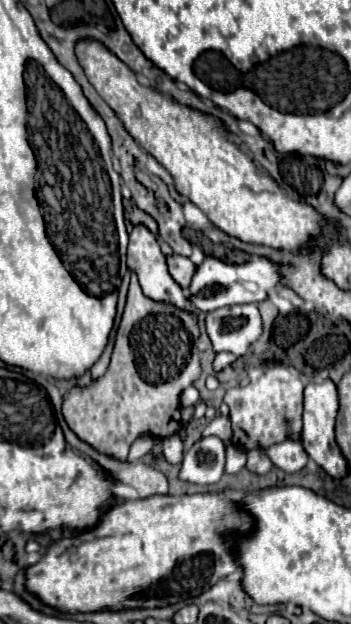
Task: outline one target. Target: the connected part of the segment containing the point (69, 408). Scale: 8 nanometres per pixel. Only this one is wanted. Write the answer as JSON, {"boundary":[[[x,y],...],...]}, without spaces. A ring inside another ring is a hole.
{"boundary":[[[132,274],[128,302],[126,302],[126,310],[124,310],[124,316],[122,316],[120,328],[118,328],[118,336],[116,336],[108,372],[86,388],[72,388],[64,398],[62,414],[64,414],[64,420],[68,422],[70,430],[80,440],[90,444],[96,452],[114,456],[120,462],[126,462],[132,442],[140,436],[150,436],[150,438],[174,436],[182,428],[180,394],[184,388],[192,386],[202,374],[200,360],[196,360],[192,354],[196,334],[198,334],[196,312],[184,312],[172,304],[150,300],[148,296],[144,296],[136,274]]]}

